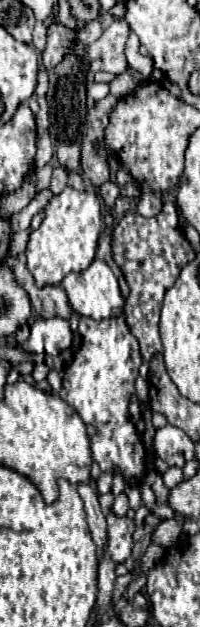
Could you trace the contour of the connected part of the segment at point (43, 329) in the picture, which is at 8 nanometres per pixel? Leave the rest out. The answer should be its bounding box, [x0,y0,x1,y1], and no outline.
[22,318,72,356]

